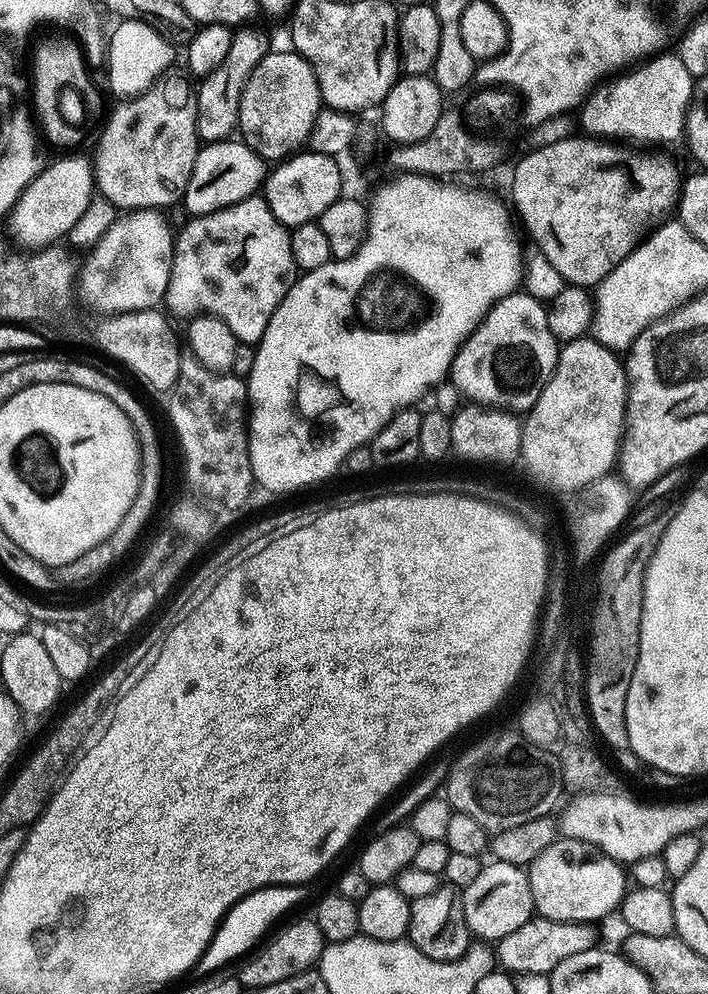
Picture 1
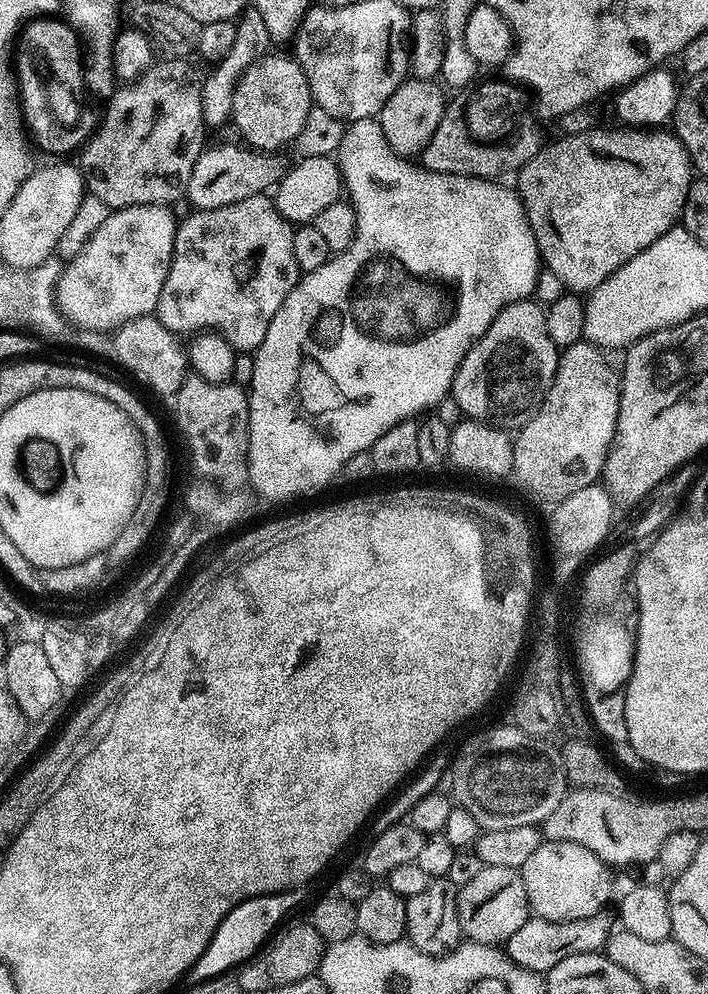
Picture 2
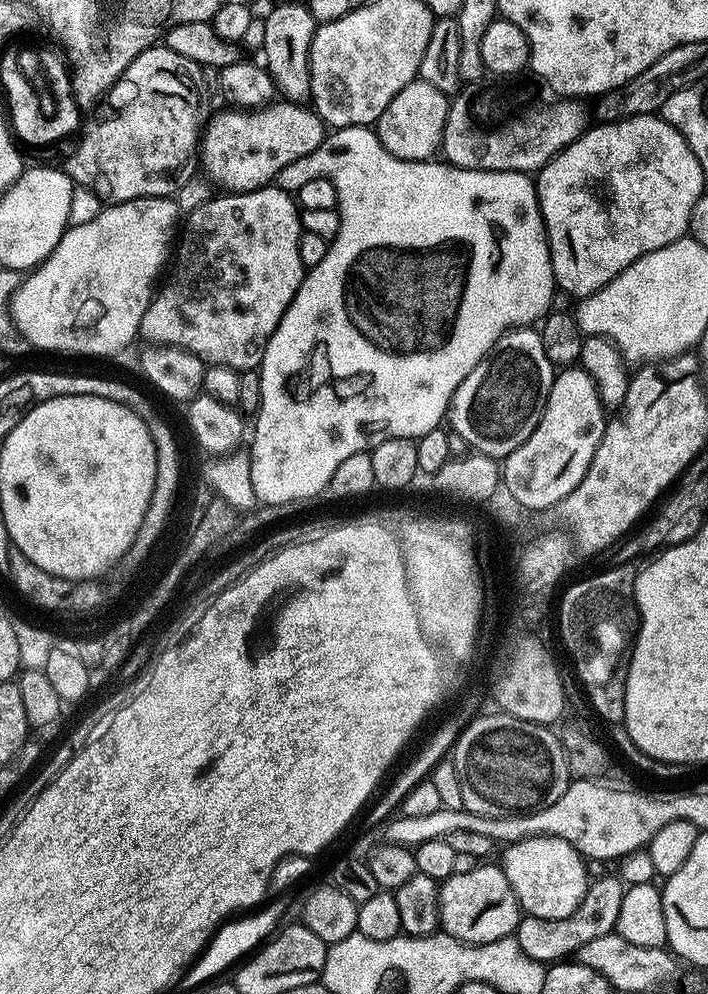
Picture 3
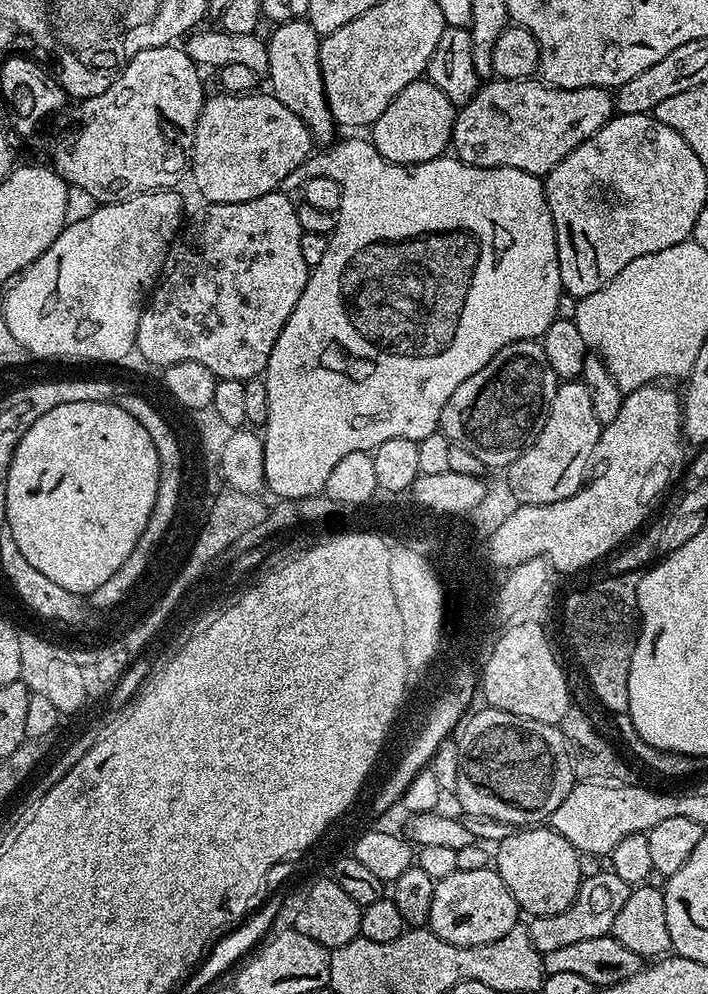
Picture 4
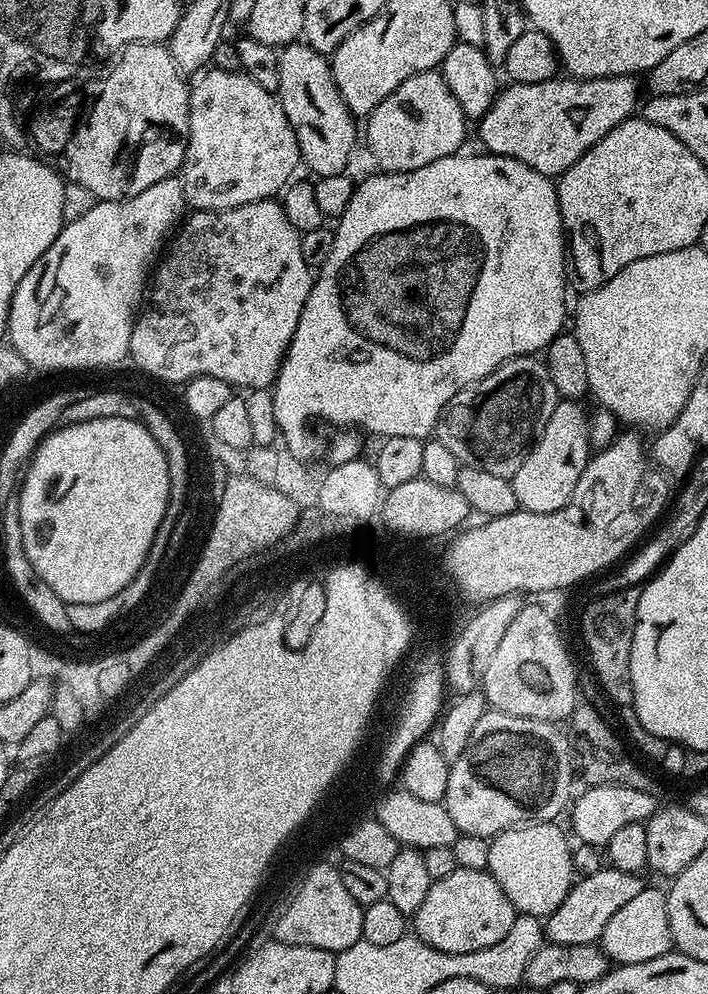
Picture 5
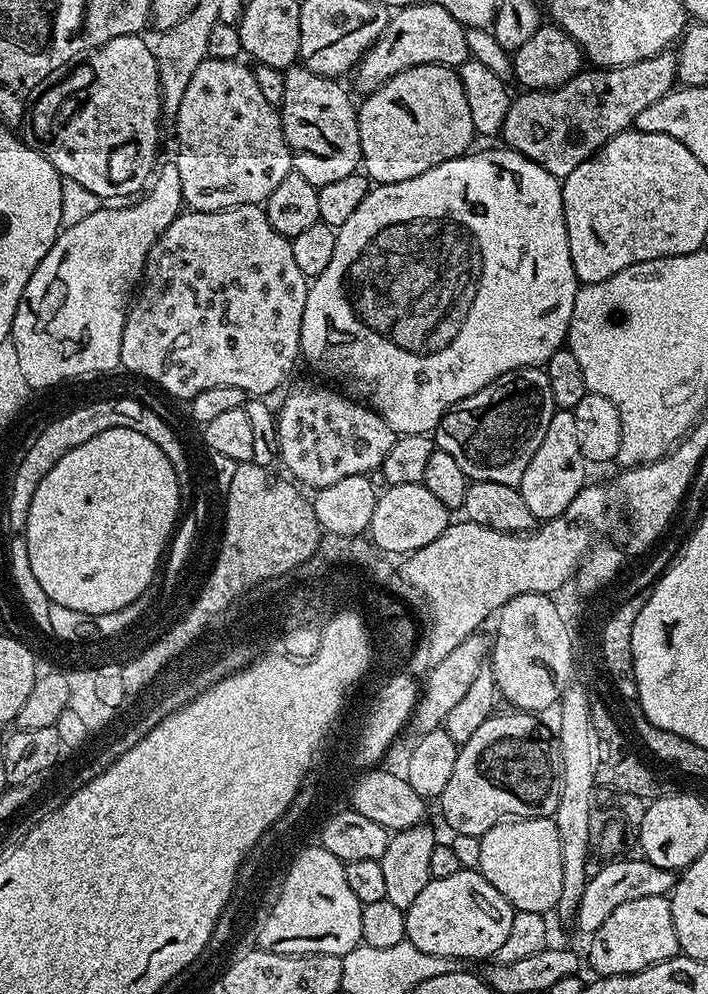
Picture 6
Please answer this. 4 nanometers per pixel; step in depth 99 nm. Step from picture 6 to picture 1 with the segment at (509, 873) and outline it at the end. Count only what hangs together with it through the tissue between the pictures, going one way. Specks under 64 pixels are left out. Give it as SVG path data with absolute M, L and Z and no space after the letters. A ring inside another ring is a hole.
M557 838L550 846L546 846L546 850L542 850L542 854L538 854L538 858L534 858L532 864L527 865L526 871L534 898L534 909L545 920L561 920L575 924L597 922L596 920L610 915L611 912L613 915L619 909L626 891L626 872L621 861L610 858L602 850L581 840Z

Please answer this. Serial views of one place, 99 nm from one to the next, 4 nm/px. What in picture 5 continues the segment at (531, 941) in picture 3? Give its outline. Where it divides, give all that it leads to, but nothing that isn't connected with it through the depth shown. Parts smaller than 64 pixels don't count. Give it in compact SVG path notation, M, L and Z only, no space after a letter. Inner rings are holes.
M611 866L600 868L589 876L584 876L573 883L572 889L562 898L562 906L546 917L544 935L551 943L562 946L582 946L595 944L600 939L602 930L606 930L606 922L630 902L646 886L643 875L635 872L627 873L626 870L616 869Z

